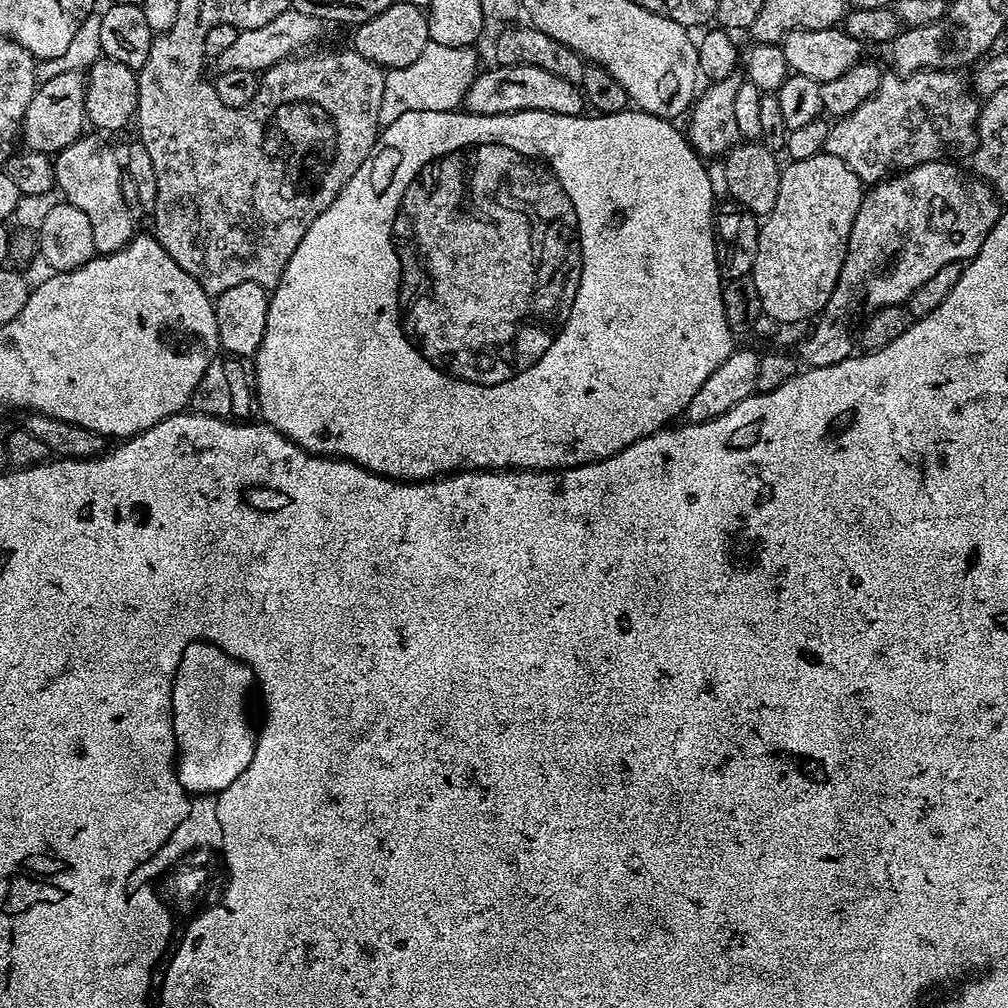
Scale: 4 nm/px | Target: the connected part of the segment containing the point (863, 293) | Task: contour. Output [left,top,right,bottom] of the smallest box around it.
[804,160,1001,368]

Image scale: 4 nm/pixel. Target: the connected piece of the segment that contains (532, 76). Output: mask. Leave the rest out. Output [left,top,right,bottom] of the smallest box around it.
[463,64,586,116]

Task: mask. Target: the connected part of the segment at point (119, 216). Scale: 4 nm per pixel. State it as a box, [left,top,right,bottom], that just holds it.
[55,138,134,256]

